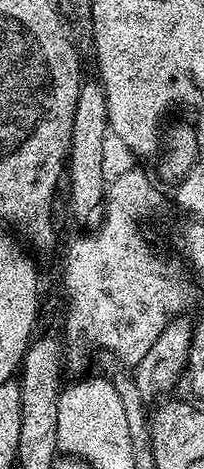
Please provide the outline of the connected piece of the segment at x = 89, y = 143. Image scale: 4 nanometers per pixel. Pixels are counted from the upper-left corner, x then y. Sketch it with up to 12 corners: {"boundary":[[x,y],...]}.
{"boundary":[[103,83],[79,84],[73,112],[71,210],[83,228],[103,222],[109,174]]}

